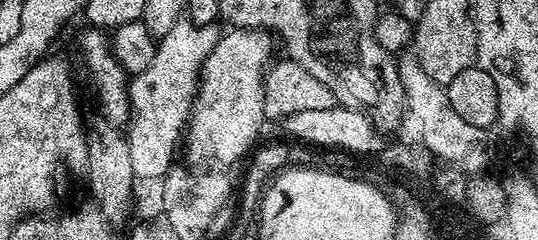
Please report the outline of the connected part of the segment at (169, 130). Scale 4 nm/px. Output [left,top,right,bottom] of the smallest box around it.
[127,17,219,180]

